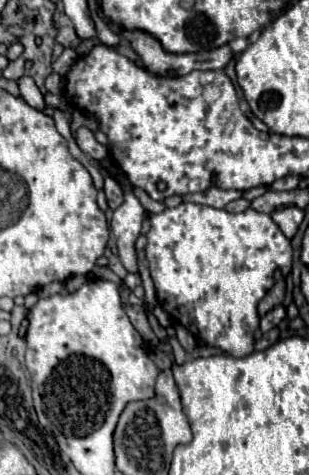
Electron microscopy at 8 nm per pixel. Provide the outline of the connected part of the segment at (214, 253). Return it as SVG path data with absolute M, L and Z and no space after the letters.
M182 202L180 206L176 208L166 208L164 212L160 214L152 214L150 216L150 222L152 222L152 228L148 230L148 244L146 244L146 258L150 262L150 276L154 280L154 288L156 288L156 298L158 298L158 304L170 314L170 318L174 318L176 322L180 322L182 326L186 326L200 342L208 344L208 346L218 346L222 348L228 356L236 356L236 358L242 358L242 356L248 356L252 350L254 350L254 332L260 324L260 316L258 316L258 302L264 298L264 294L272 288L274 284L274 274L280 272L280 274L290 274L292 270L292 244L290 240L282 234L282 230L276 226L276 222L270 218L270 214L260 214L252 208L248 208L246 212L240 212L240 214L232 214L232 212L226 212L226 210L216 210L212 206L202 206L202 204L190 204L190 202Z

